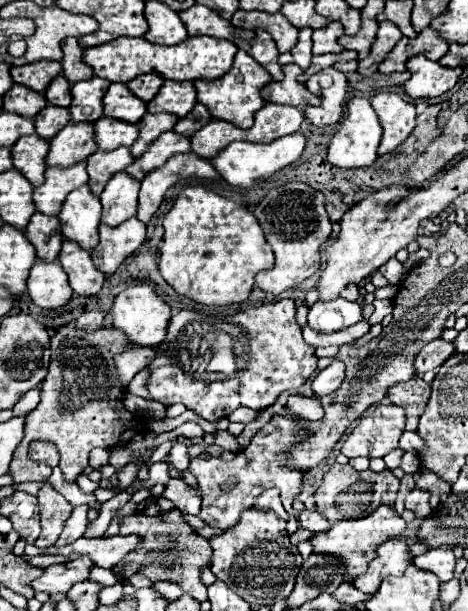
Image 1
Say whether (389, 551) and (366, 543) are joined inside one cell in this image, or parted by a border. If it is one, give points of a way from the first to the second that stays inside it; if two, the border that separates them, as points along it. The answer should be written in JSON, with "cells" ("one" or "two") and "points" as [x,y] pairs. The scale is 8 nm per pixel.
{"cells":"two","points":[[353,583],[354,580],[359,579],[360,576],[366,573],[369,561],[375,557],[379,545],[386,540],[399,537]]}

